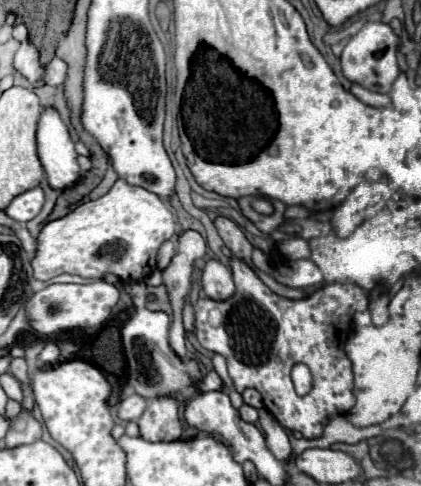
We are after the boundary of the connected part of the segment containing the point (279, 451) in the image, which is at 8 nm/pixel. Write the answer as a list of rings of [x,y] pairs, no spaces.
[[[266,408],[260,410],[260,424],[262,424],[262,432],[264,432],[264,436],[266,436],[266,444],[268,444],[270,452],[272,452],[278,460],[282,460],[282,462],[288,460],[290,454],[292,454],[288,434],[286,434],[286,430],[278,424],[278,420],[276,420]]]

